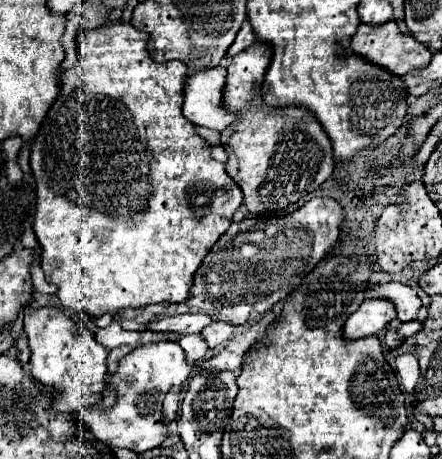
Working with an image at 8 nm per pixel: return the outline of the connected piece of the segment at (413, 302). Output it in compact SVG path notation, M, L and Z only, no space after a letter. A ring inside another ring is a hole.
M391 281L391 283L385 283L385 285L377 285L377 289L367 291L367 297L375 297L375 295L385 297L395 305L397 319L401 323L417 319L417 313L421 309L421 299L419 299L415 287L401 285L399 281Z

